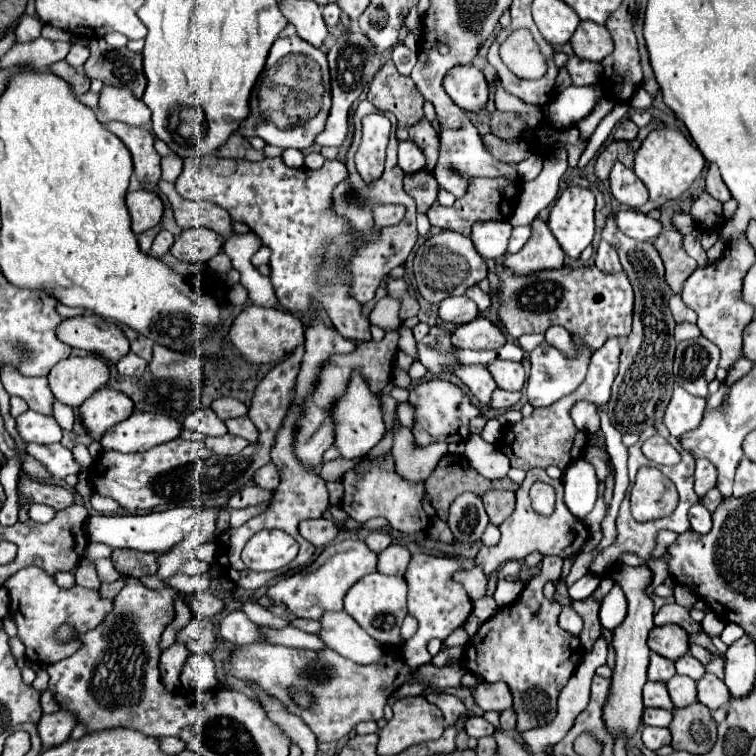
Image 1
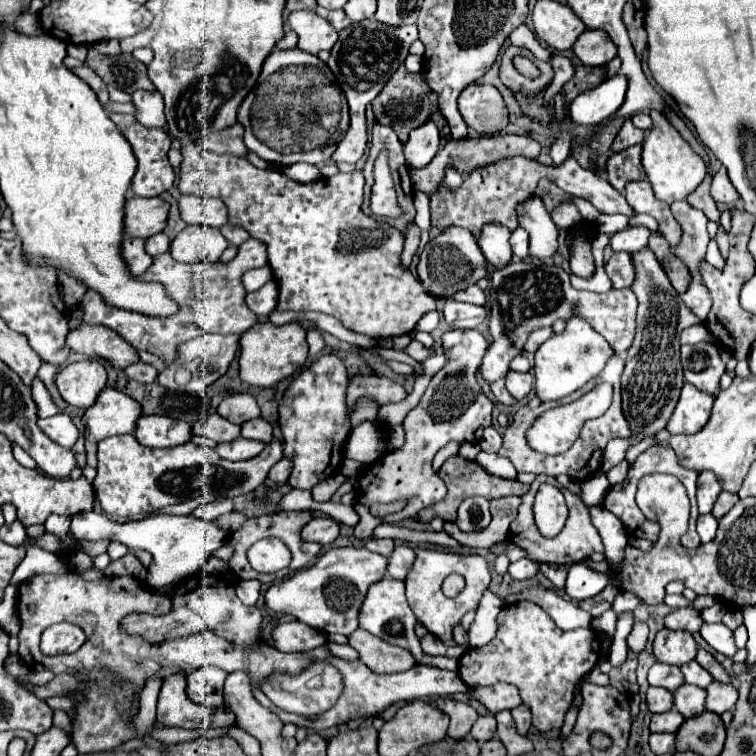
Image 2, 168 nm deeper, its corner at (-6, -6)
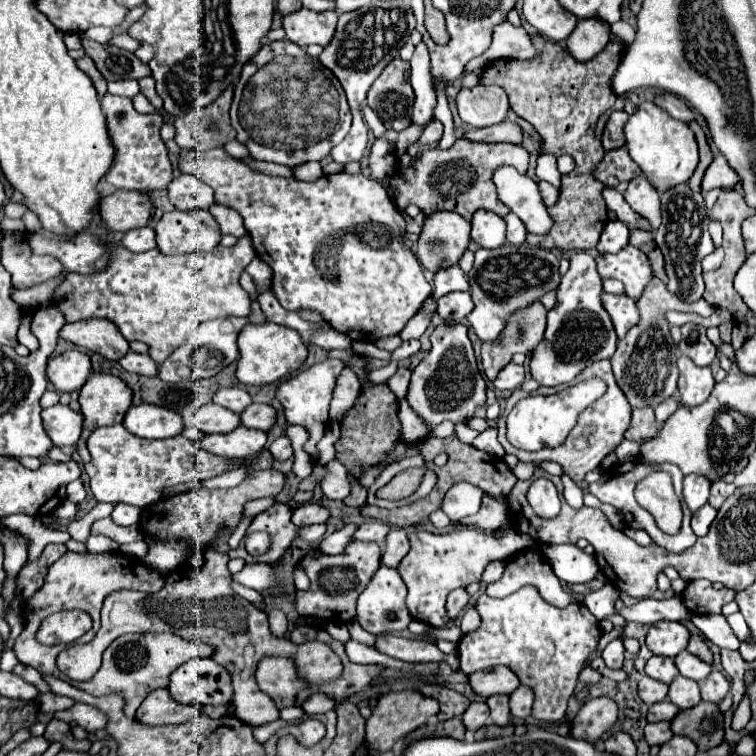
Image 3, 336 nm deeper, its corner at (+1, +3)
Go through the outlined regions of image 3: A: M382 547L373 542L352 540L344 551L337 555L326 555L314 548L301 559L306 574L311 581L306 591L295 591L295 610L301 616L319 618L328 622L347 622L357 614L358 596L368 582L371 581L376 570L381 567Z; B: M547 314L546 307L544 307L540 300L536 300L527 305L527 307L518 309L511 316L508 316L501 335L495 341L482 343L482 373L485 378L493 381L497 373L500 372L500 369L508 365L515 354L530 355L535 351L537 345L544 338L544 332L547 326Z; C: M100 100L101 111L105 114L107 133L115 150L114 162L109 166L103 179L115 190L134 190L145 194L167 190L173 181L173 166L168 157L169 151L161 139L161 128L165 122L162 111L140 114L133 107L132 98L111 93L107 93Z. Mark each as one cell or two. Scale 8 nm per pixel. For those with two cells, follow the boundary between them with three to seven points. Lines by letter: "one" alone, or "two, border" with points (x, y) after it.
A: one
B: one
C: one

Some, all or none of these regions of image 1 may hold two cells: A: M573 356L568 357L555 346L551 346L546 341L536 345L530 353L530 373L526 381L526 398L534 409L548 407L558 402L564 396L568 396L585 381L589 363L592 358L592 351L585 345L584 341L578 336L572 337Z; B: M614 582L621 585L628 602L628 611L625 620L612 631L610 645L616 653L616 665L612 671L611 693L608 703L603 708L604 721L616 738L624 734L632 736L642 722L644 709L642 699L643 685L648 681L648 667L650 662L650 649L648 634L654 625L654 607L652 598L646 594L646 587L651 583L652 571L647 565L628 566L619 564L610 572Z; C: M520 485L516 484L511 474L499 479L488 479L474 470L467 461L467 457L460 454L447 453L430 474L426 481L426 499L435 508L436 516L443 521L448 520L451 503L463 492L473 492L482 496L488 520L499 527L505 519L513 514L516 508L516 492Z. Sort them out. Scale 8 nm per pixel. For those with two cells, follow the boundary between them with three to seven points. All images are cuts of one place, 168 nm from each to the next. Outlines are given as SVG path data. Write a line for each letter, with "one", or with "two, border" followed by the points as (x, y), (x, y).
A: one
B: one
C: two, border (515, 492), (512, 490), (489, 489), (482, 497)

